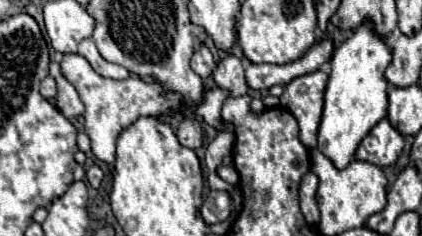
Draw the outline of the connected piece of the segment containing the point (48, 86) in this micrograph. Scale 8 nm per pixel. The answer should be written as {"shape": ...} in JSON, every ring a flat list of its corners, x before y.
{"shape":[[46,76,40,84,40,94,46,98,46,100,52,100,56,96,56,82,52,76]]}

